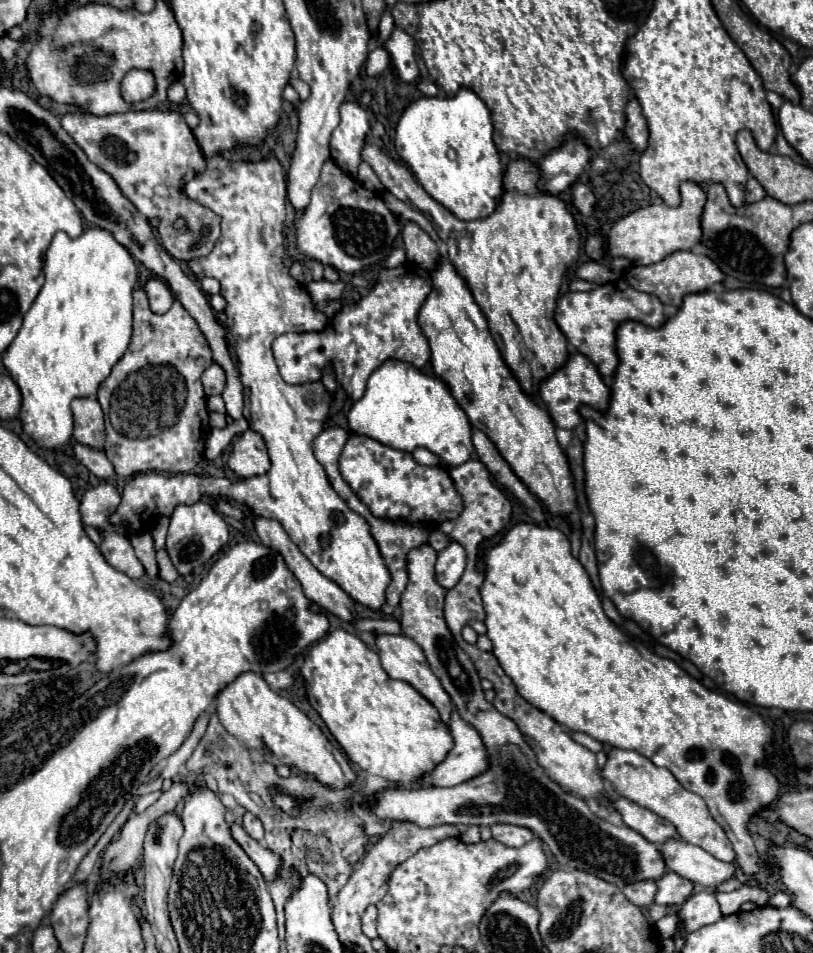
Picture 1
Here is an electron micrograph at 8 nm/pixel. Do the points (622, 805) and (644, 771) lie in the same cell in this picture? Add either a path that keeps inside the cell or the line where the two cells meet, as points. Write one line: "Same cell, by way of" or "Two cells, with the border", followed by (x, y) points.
Two cells, with the border (614, 795), (627, 798), (634, 802), (634, 804), (648, 808), (648, 810), (652, 810), (658, 816), (669, 820), (676, 827), (681, 839)

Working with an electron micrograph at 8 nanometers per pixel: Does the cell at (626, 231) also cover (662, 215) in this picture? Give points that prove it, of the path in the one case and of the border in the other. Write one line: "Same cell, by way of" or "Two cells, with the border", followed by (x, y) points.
Same cell, by way of (632, 236)

